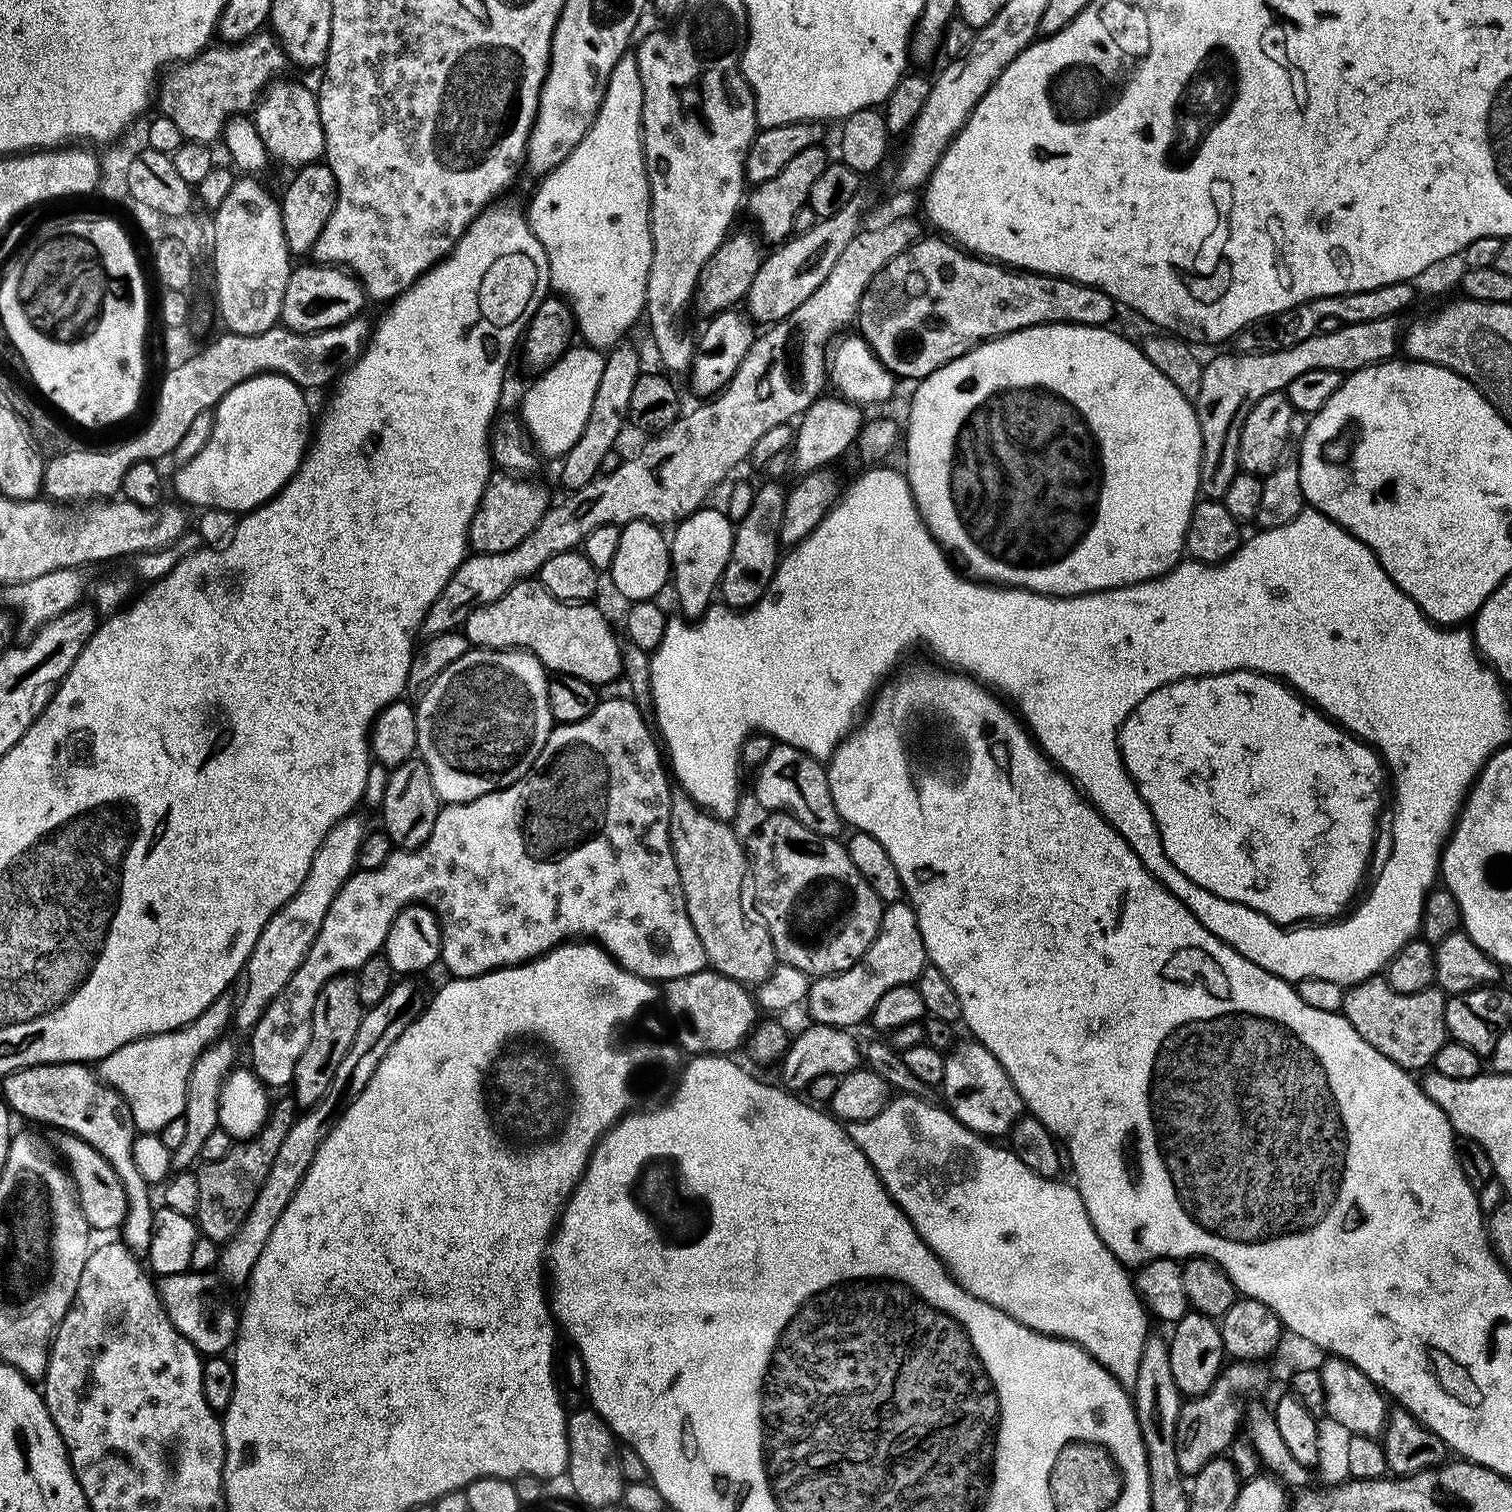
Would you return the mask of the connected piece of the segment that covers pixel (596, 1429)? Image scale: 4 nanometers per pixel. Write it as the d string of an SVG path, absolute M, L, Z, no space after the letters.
M591 1406L569 1411L568 1426L568 1470L566 1475L575 1481L575 1491L592 1504L606 1504L610 1500L621 1503L624 1498L626 1478L620 1469L620 1456L616 1453L617 1437L613 1436L608 1423Z

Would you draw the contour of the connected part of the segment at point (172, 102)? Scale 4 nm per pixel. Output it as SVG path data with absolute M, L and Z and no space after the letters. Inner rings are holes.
M264 35L251 36L250 39L243 40L240 44L224 44L219 46L220 48L209 46L199 56L169 67L163 73L158 84L159 111L166 118L170 118L170 122L174 122L174 126L178 126L185 141L207 145L211 145L212 140L219 141L223 137L224 128L228 122L233 117L247 113L259 101L264 89L283 73L280 71L283 70L284 64L286 65L284 50L276 36Z

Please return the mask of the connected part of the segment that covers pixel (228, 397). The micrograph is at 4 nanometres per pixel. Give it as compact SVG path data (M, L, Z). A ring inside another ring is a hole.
M264 372L259 376L252 376L249 380L243 381L234 386L224 397L221 398L220 403L214 408L214 419L212 422L212 433L206 442L206 446L202 446L195 458L189 464L179 465L175 470L176 477L173 478L172 484L176 487L176 492L181 496L181 501L189 500L192 504L197 504L200 510L220 509L222 511L233 512L235 514L247 514L256 511L261 504L267 504L289 480L296 474L297 468L300 467L305 455L306 449L309 447L310 439L308 434L314 428L314 420L312 424L312 412L308 409L308 400L305 389L300 388L285 375L280 375L276 372Z

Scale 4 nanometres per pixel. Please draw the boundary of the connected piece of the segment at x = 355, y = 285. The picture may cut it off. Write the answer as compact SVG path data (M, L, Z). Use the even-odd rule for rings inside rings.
M308 262L305 268L293 267L282 298L279 323L292 332L313 333L338 327L365 311L366 293L359 280L340 266Z

